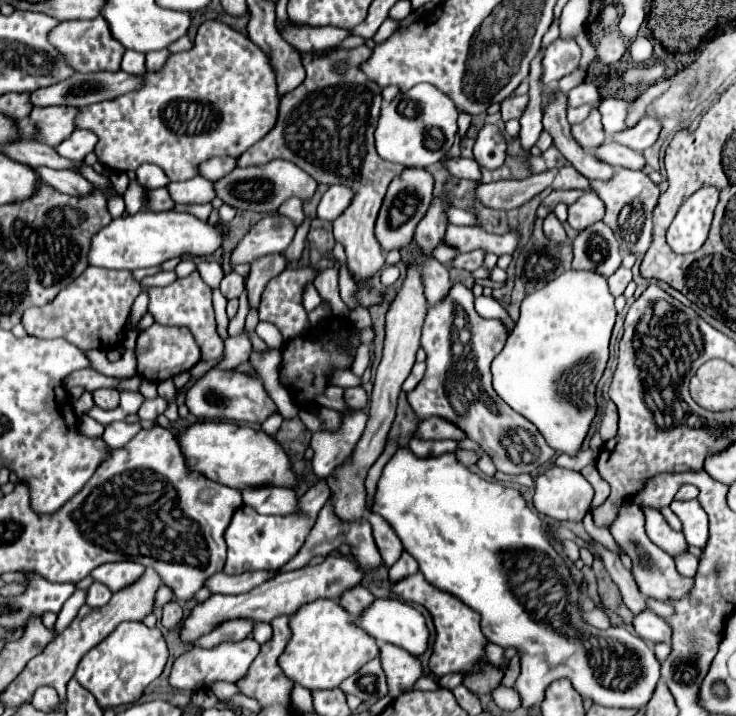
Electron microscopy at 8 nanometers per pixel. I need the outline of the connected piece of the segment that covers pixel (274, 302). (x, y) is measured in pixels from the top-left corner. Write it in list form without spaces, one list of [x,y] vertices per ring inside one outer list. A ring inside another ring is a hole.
[[[286,268],[280,276],[272,278],[268,282],[268,286],[264,288],[262,292],[262,298],[260,298],[260,320],[266,320],[266,322],[272,322],[280,328],[284,340],[292,340],[292,338],[298,338],[298,336],[306,336],[308,330],[310,330],[310,322],[308,322],[308,314],[302,306],[302,290],[308,282],[312,282],[316,276],[316,270],[312,268]]]

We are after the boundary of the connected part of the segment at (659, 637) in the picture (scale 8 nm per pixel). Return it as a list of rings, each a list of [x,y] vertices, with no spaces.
[[[642,610],[640,614],[636,614],[632,620],[632,626],[634,626],[634,632],[646,642],[670,644],[670,636],[672,636],[670,626],[652,610]]]

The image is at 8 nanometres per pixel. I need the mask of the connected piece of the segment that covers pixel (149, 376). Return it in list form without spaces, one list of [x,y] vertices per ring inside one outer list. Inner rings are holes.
[[[152,324],[148,330],[142,330],[138,334],[136,356],[138,356],[140,378],[158,382],[160,378],[166,380],[166,378],[174,378],[176,374],[188,372],[196,362],[200,362],[200,346],[196,344],[196,340],[188,328]]]

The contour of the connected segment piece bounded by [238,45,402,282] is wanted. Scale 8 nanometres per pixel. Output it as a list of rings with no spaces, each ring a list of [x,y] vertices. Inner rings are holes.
[[[366,45],[351,50],[336,50],[316,58],[304,54],[306,80],[280,100],[278,122],[260,144],[238,158],[238,166],[256,166],[270,160],[288,160],[308,172],[318,184],[342,184],[354,190],[352,206],[334,220],[334,238],[344,246],[348,268],[356,278],[368,280],[384,266],[382,248],[374,236],[374,222],[390,180],[402,172],[400,164],[386,162],[374,148],[374,130],[380,116],[380,86],[368,82],[360,64],[372,56]],[[336,62],[346,64],[346,72],[336,72]]]

